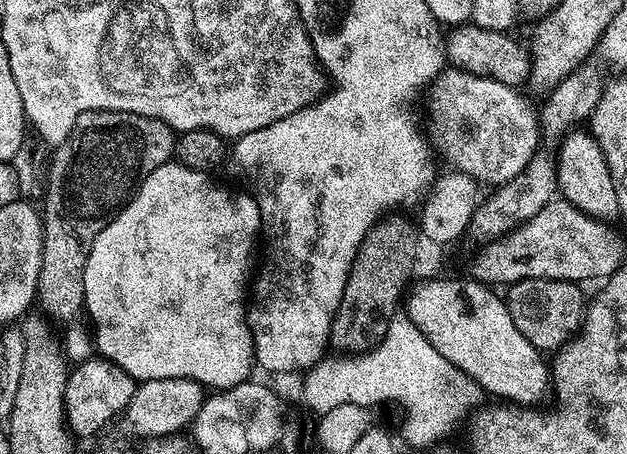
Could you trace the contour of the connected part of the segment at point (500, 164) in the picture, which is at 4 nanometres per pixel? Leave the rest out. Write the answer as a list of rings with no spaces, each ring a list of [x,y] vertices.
[[[445,69],[428,84],[428,89],[427,135],[432,146],[441,150],[450,168],[467,173],[478,184],[500,185],[511,181],[538,150],[539,119],[529,112],[518,88],[466,71]]]

